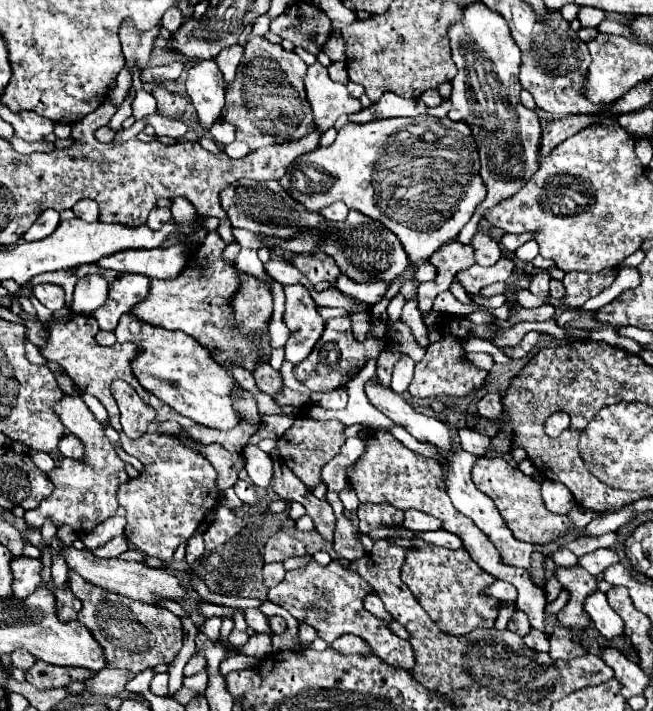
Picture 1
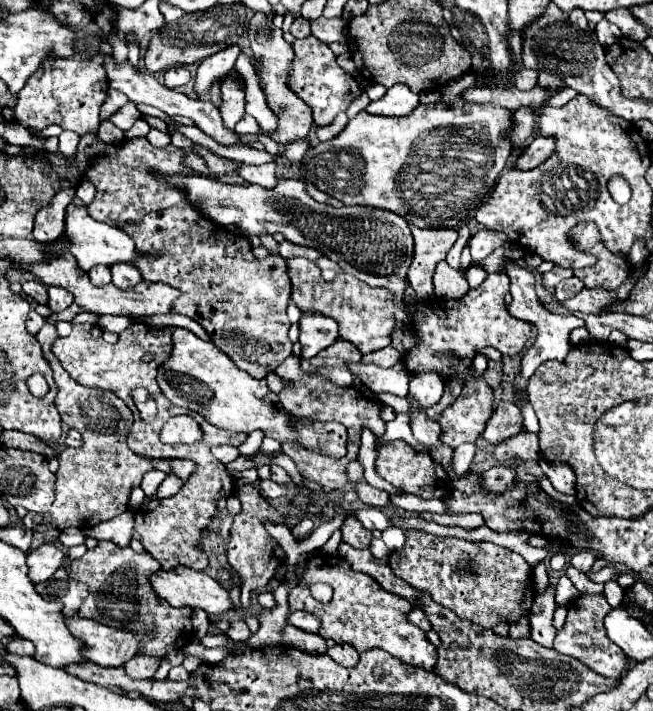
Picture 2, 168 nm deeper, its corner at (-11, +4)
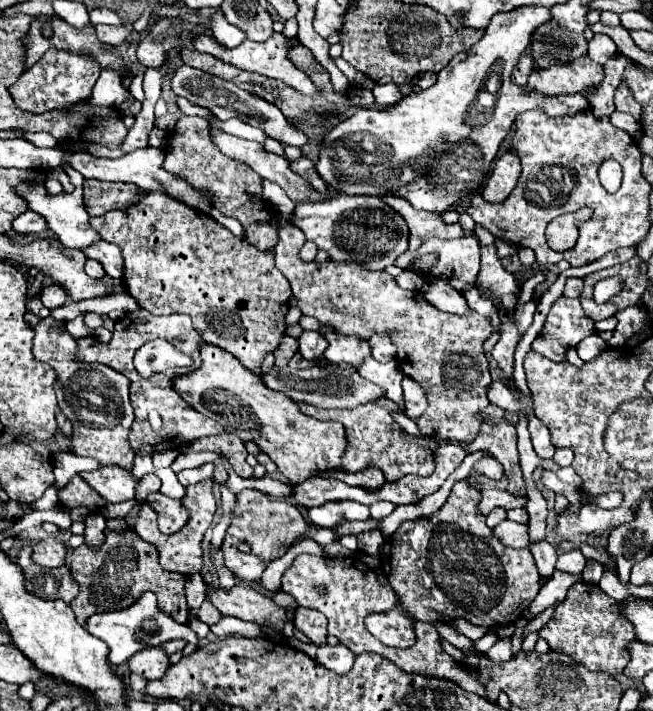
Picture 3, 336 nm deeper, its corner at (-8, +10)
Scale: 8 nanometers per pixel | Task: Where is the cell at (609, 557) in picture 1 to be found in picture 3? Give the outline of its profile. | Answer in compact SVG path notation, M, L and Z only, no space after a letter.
M568 551L568 553L558 555L556 571L564 571L564 573L578 575L578 573L582 573L584 565L586 565L586 559L584 559L582 551Z

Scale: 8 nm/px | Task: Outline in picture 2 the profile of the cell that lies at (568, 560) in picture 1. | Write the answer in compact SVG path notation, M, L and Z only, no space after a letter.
M563 575L563 577L559 579L559 583L557 583L557 595L555 595L557 603L569 607L575 597L579 597L579 591L577 591L575 585L571 583L571 579L569 579L567 575Z

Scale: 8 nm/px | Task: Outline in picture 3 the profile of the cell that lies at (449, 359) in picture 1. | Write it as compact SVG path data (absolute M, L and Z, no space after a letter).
M404 377L402 381L402 387L404 387L404 415L410 417L412 421L418 421L418 417L424 413L424 409L428 407L428 401L426 401L426 393L422 391L422 387L410 379L410 377Z

